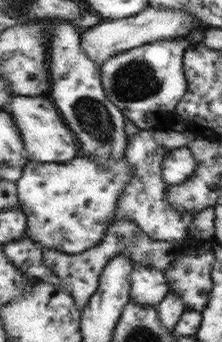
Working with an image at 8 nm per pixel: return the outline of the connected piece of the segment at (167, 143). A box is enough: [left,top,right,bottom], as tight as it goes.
[112,128,197,242]

